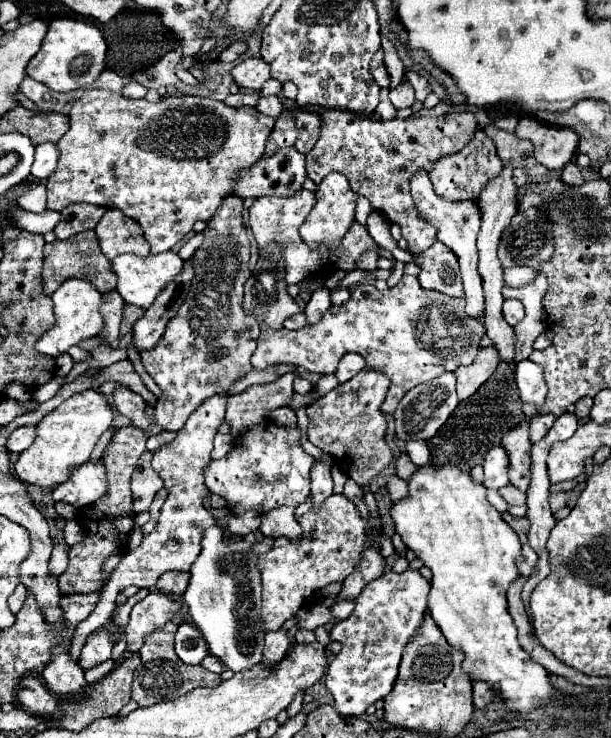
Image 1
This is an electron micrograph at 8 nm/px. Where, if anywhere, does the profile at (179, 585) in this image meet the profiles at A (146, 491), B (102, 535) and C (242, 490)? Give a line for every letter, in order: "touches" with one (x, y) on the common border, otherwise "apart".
A: apart
B: apart
C: apart

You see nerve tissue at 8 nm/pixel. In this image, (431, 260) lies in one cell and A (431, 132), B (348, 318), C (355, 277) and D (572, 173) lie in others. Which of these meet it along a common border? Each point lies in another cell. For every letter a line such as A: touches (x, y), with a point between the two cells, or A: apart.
A: touches (428, 247)
B: touches (430, 289)
C: apart
D: apart

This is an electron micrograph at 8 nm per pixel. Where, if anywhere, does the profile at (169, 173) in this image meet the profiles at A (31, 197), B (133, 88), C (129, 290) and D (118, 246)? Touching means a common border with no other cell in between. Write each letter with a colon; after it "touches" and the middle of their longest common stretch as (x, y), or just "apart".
A: touches (47, 196)
B: touches (132, 98)
C: touches (160, 252)
D: touches (133, 221)

